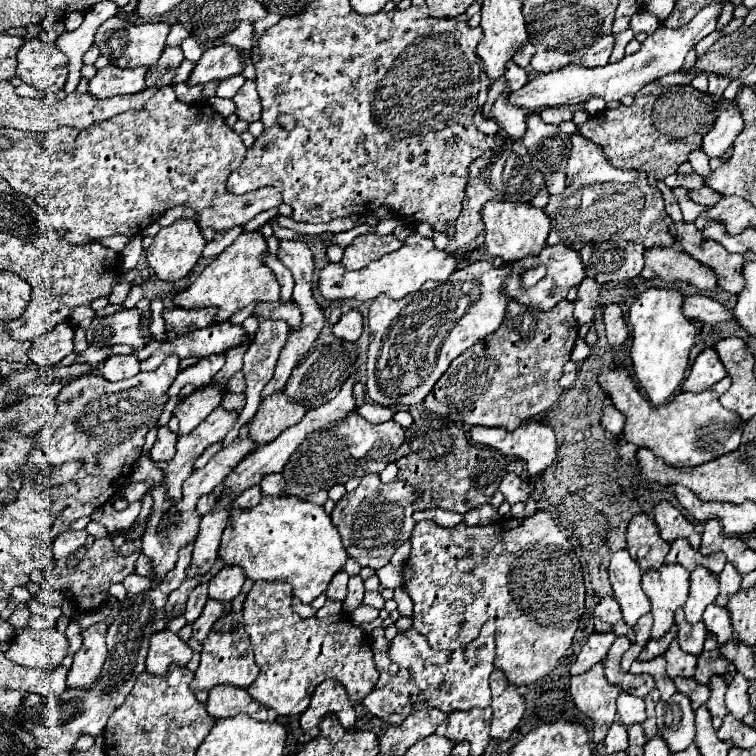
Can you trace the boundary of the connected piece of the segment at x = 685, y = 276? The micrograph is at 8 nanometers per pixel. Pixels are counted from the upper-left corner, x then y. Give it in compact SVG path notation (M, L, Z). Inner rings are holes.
M650 246L644 250L644 260L646 264L640 274L644 280L652 278L662 278L666 282L684 280L688 284L694 284L696 288L720 292L714 280L714 272L710 272L710 268L702 268L702 264L698 264L698 260L694 260L686 252Z

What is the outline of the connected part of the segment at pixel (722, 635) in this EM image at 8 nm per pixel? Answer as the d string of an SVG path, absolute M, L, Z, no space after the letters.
M710 604L710 608L706 608L702 622L708 628L708 634L714 636L718 640L718 644L726 644L728 640L734 638L734 630L730 624L730 616L726 608L718 608L716 604Z

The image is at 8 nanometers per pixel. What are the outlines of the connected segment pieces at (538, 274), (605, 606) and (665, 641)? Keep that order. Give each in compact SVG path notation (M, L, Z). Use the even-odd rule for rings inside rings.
M534 268L534 270L530 270L530 272L524 272L524 276L522 276L522 286L524 286L524 288L530 288L530 286L538 284L538 280L542 280L544 274L546 274L546 270L540 270L540 268Z
M606 596L600 600L600 604L594 610L594 630L596 632L614 632L616 636L628 636L632 638L632 628L622 620L620 604L612 598Z
M674 626L674 628L670 628L670 632L666 632L666 636L662 636L662 640L650 640L646 644L646 648L642 650L642 654L638 656L638 660L646 662L646 660L652 660L656 656L662 656L668 650L670 642L676 638L676 632L678 632L678 628Z

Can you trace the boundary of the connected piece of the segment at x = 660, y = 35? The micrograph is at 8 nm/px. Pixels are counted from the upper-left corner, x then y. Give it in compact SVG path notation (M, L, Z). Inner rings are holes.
M722 4L706 6L682 30L658 28L654 34L650 34L646 38L646 42L642 42L642 46L636 54L624 56L616 64L606 64L602 68L588 68L588 66L568 64L562 70L548 72L548 74L538 74L522 90L512 92L508 96L508 100L510 100L510 104L516 104L516 106L524 108L526 112L542 112L542 110L554 108L554 106L578 106L578 104L584 104L590 96L600 96L606 102L620 100L626 94L634 96L646 84L650 84L650 82L654 82L654 80L658 80L658 78L662 78L670 72L680 70L688 50L692 50L694 44L698 44L704 36L708 36L710 32L716 30L716 20L720 16L720 10L722 10Z

